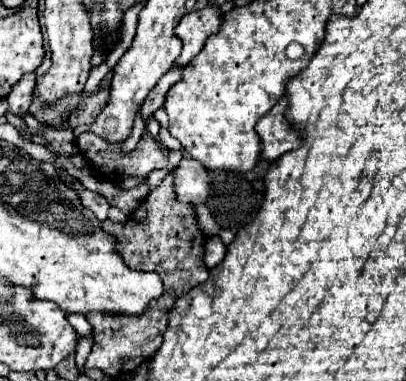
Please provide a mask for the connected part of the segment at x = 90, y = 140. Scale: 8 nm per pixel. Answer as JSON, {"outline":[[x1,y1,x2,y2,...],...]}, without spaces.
{"outline":[[80,133,78,143,86,143,86,159,92,163,94,171,102,171,110,181,122,175,132,177,148,177,150,171,160,169,168,163,166,153,152,139,150,133,144,133,138,147,122,155,120,145,110,145,94,133]]}

